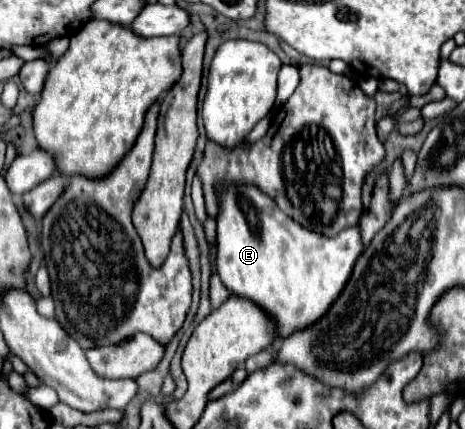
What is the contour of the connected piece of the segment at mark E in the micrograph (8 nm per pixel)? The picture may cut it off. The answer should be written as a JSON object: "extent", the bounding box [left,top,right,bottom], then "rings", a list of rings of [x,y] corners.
{"extent":[216,185,364,339],"rings":[[[250,185],[232,187],[220,195],[216,233],[216,269],[222,283],[234,297],[256,303],[274,321],[278,339],[324,317],[364,251],[360,227],[344,229],[336,237],[320,237],[320,233],[300,227],[268,195]]]}

